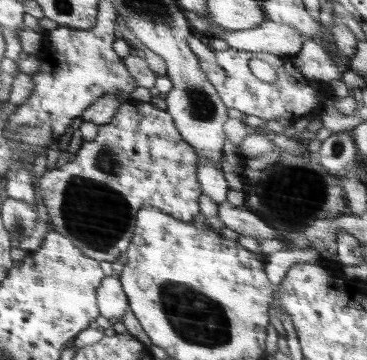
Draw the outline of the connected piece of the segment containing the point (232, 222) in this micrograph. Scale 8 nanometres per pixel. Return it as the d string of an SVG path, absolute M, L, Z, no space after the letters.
M229 201L218 205L218 217L227 228L237 231L237 234L254 238L255 240L271 240L279 238L287 240L285 236L277 236L277 231L267 226L264 220L251 208L237 208Z

